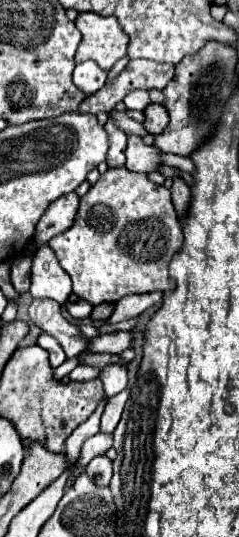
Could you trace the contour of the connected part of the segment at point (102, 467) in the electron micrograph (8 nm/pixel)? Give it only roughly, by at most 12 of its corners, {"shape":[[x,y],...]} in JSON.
{"shape":[[106,456],[86,466],[98,488],[110,486],[112,462]]}

